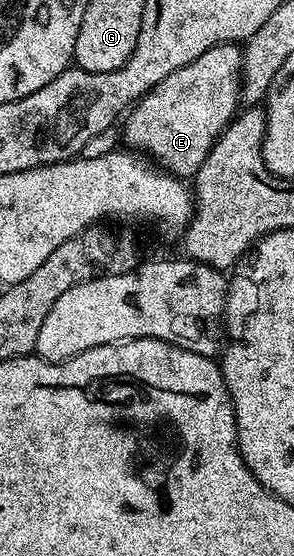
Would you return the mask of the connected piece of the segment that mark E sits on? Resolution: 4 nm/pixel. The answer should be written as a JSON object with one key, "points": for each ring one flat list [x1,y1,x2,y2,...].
{"points":[[239,43,219,44,206,50,206,54,198,54,194,62,162,78,156,88,136,101,123,121,123,139,125,136,133,149,152,157,173,175,195,177,217,138,237,115,243,66,244,53]]}

